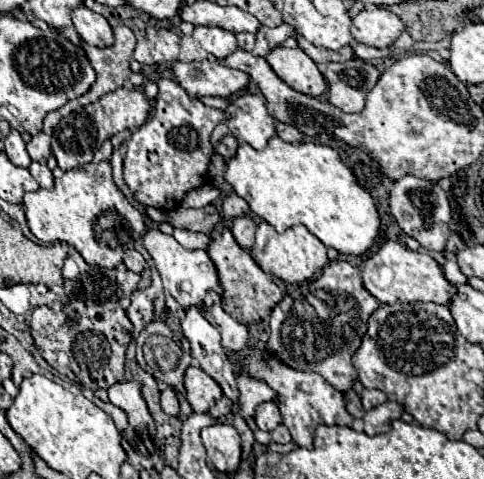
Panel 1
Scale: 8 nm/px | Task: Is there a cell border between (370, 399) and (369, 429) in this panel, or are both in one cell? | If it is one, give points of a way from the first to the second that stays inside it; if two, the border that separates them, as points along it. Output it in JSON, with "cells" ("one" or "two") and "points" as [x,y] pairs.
{"cells":"two","points":[[366,412],[370,411],[370,409],[374,409],[374,407],[377,407],[378,405],[383,405],[384,403],[386,403],[386,401],[389,400]]}

